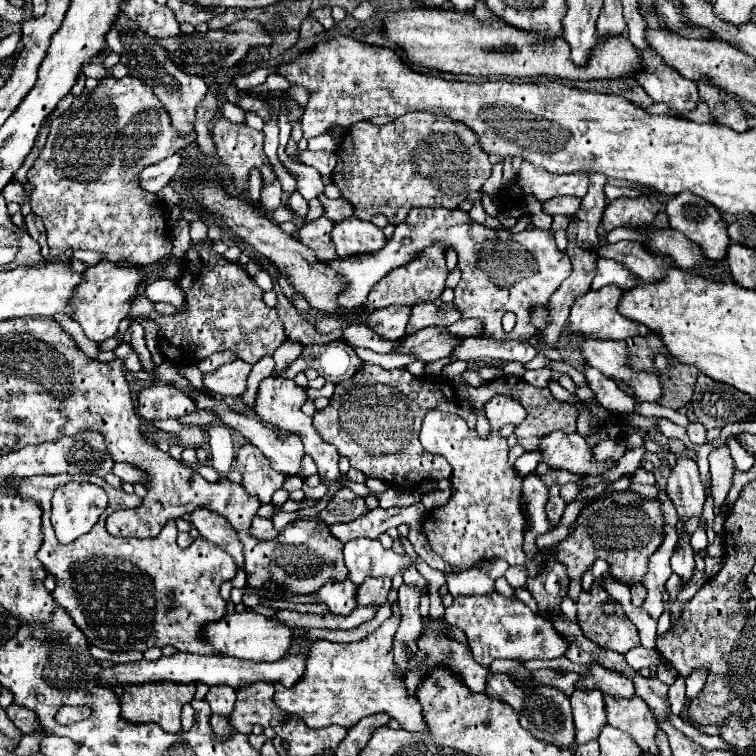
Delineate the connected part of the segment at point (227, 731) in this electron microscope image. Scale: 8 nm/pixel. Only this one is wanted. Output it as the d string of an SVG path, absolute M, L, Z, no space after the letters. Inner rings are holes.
M211 716L211 728L213 728L213 734L215 738L219 740L227 740L227 736L231 736L231 724L227 718L223 716Z

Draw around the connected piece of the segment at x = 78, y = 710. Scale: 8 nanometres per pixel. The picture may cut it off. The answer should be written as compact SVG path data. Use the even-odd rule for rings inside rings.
M63 706L63 708L59 708L59 712L57 712L57 722L59 724L75 724L75 722L81 722L81 720L85 720L85 718L89 718L89 708L87 706Z

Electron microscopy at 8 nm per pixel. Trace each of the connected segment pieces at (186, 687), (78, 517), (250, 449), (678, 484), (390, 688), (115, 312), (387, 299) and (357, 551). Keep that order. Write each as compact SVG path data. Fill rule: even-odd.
M179 682L127 684L121 696L121 716L129 722L157 722L167 732L179 732L181 708L185 702L191 702L193 696L195 696L195 684L179 684Z
M69 482L55 490L53 526L61 544L69 544L89 532L107 506L103 488L91 482Z
M253 444L239 448L233 460L233 468L243 474L243 488L251 496L257 496L261 504L269 504L273 492L283 488L287 478L283 472L277 472L271 466L271 460L267 460L267 456L263 456L263 452L259 452L259 448Z
M669 438L669 450L677 456L677 464L673 466L669 474L665 492L673 500L683 520L691 516L701 516L701 508L705 502L705 490L703 490L697 462L693 458L681 458L687 446L679 438Z
M393 614L367 638L351 644L315 640L307 652L305 674L301 680L285 688L275 684L275 706L287 714L301 716L309 728L325 728L331 724L355 726L363 716L389 712L391 718L399 720L401 728L411 732L425 732L425 720L417 700L407 696L403 674L393 672L391 642L397 632L401 614Z
M99 262L95 266L89 266L81 274L81 282L75 286L75 292L69 300L71 306L71 318L81 324L85 336L97 344L111 338L117 332L119 322L129 316L131 300L137 296L137 286L145 278L137 268L115 268L115 264Z
M435 244L425 248L423 256L419 256L417 260L411 260L405 266L399 266L395 270L391 270L383 280L379 280L379 284L375 284L375 288L371 288L369 292L369 300L367 304L371 306L371 310L375 308L387 308L393 304L417 304L423 300L437 300L441 296L441 292L445 290L445 280L447 280L447 266L445 266L445 248L443 244Z
M357 538L345 544L345 564L353 584L363 584L365 578L393 578L403 568L411 566L409 554L397 554L393 548L383 548L379 540Z

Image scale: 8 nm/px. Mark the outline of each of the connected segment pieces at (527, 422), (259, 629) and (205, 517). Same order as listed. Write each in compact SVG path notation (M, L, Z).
M501 376L497 380L491 380L483 386L469 386L469 384L463 384L463 386L455 386L455 392L457 392L457 398L459 400L467 400L471 410L475 412L483 412L483 406L487 400L491 400L493 396L497 394L503 394L503 396L511 396L515 400L519 400L525 410L527 410L527 418L515 428L515 436L519 440L519 444L525 448L525 452L533 452L537 450L539 442L543 436L551 434L553 430L561 430L561 432L575 432L575 420L577 420L577 408L573 404L567 404L567 402L561 402L557 400L549 388L535 388L531 386L529 382L525 382L523 378L515 378L515 376Z
M241 612L241 614L227 614L219 622L209 622L203 626L203 640L213 646L215 652L225 656L235 656L239 660L251 660L251 662L275 662L279 660L291 644L293 632L279 620L271 620L267 616L255 614L255 612Z
M197 508L195 512L191 512L189 518L191 518L191 524L199 530L201 538L213 544L219 544L223 550L231 552L237 566L243 568L243 552L241 552L243 544L239 542L235 528L221 514L207 508Z

